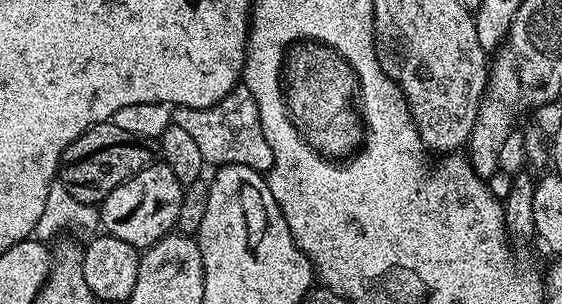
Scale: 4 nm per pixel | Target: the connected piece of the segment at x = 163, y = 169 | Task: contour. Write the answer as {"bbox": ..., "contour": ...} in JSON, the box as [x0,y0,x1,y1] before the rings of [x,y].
{"bbox":[101,161,184,249],"contour":[[[156,161],[150,167],[141,169],[129,181],[117,185],[109,197],[105,197],[101,204],[101,227],[104,232],[121,241],[129,241],[129,245],[146,249],[154,245],[159,239],[164,239],[166,235],[172,234],[177,227],[177,213],[181,213],[181,197],[183,196],[184,184],[177,181],[177,176],[173,174],[173,169],[169,169],[166,163]]]}

